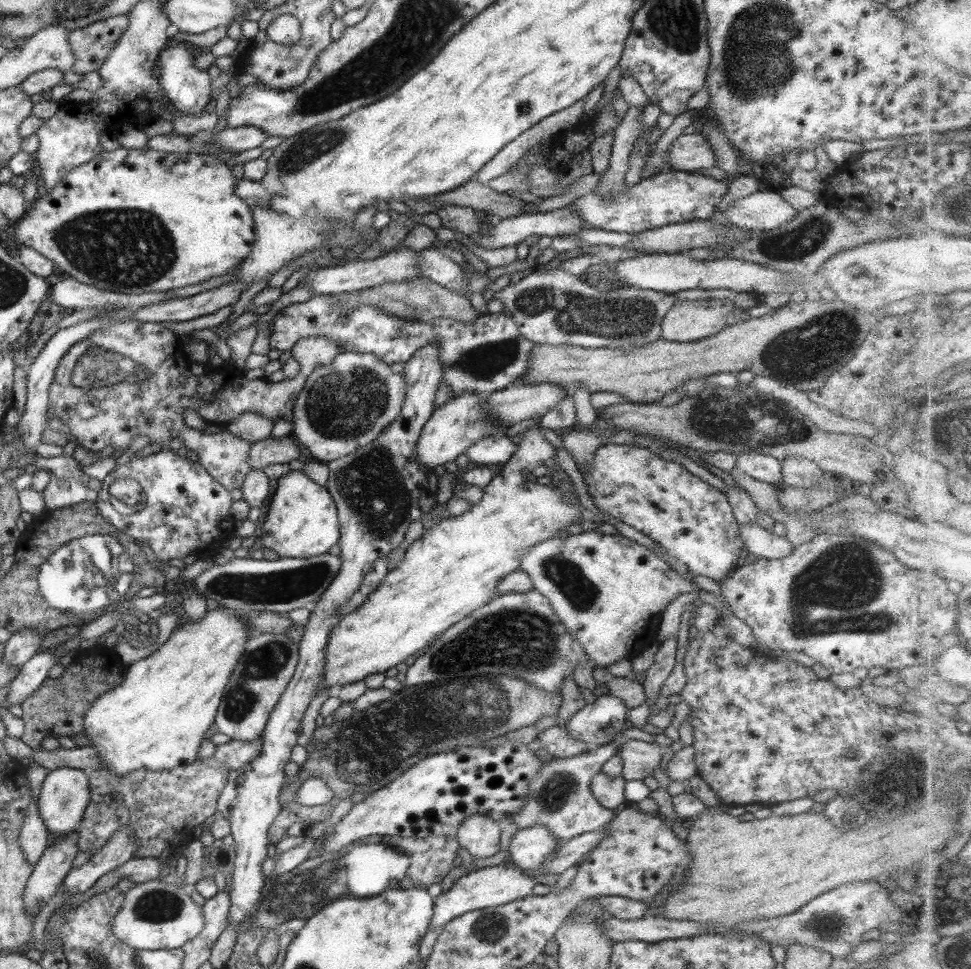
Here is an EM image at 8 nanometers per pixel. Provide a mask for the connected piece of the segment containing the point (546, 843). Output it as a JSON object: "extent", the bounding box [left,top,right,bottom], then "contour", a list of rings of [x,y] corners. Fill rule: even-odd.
{"extent":[508,825,559,871],"contour":[[[542,825],[517,829],[513,834],[508,852],[513,866],[521,870],[543,871],[542,863],[550,858],[559,844]]]}

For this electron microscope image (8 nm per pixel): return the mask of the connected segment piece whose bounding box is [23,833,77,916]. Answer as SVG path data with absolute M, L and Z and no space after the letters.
M72 833L64 838L52 840L43 852L39 861L33 866L31 875L26 881L23 893L26 911L31 916L39 912L37 904L45 904L51 896L58 892L67 871L72 869L77 848Z

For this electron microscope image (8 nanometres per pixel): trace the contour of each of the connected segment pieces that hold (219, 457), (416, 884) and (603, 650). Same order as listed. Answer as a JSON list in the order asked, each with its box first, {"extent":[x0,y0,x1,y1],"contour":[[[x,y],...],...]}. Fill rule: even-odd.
[{"extent":[46,320,339,490],"contour":[[[139,320],[112,322],[107,326],[101,326],[96,332],[91,332],[86,339],[76,343],[65,354],[55,368],[52,384],[48,389],[48,404],[46,420],[56,418],[63,421],[69,428],[69,434],[79,442],[81,448],[93,452],[99,452],[108,444],[113,452],[121,453],[128,448],[133,436],[147,436],[149,444],[157,442],[160,450],[170,450],[169,443],[173,438],[179,438],[188,456],[194,458],[199,465],[217,482],[222,488],[229,490],[239,489],[244,482],[245,476],[251,471],[247,463],[247,452],[250,443],[229,434],[227,431],[207,434],[197,429],[187,428],[182,420],[183,409],[189,409],[197,413],[207,424],[227,423],[244,413],[254,413],[269,421],[293,421],[292,409],[294,401],[303,387],[306,377],[315,368],[329,365],[332,359],[339,353],[336,345],[321,336],[302,338],[293,347],[296,361],[299,363],[299,373],[294,378],[284,378],[281,382],[269,382],[267,380],[247,380],[243,371],[234,369],[230,364],[223,365],[224,373],[217,376],[203,374],[195,378],[189,373],[189,360],[184,354],[181,342],[177,340],[164,323],[154,323]],[[85,392],[90,401],[95,403],[95,416],[78,416],[74,411],[75,403],[81,393]]]},{"extent":[391,836,458,889],"contour":[[[427,836],[426,838],[413,838],[413,837],[393,837],[391,844],[398,846],[403,850],[403,853],[409,858],[409,867],[405,873],[405,877],[395,887],[398,889],[417,888],[427,889],[430,885],[441,883],[443,877],[453,866],[453,860],[456,857],[458,845],[454,838],[447,836]]]},{"extent":[519,530,698,667],"contour":[[[595,530],[566,536],[553,536],[519,555],[519,569],[530,578],[531,588],[544,596],[564,628],[577,639],[581,650],[595,666],[607,667],[625,656],[631,660],[656,641],[661,612],[677,595],[698,592],[691,581],[682,578],[651,549],[623,535],[607,535]]]}]

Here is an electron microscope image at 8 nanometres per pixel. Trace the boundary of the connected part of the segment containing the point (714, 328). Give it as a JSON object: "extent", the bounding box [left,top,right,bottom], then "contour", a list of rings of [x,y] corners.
{"extent":[660,298,748,342],"contour":[[[730,298],[676,299],[661,320],[660,338],[670,342],[694,342],[719,333],[722,328],[748,320],[746,310],[736,307]]]}

